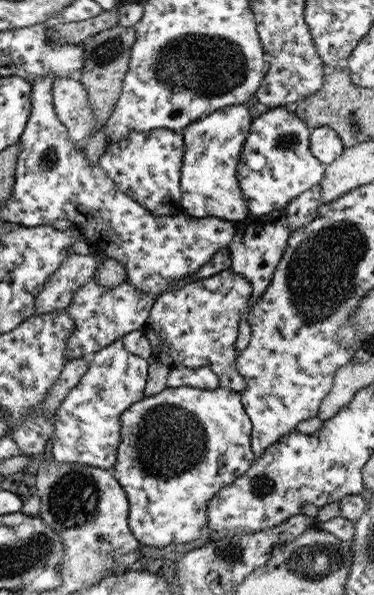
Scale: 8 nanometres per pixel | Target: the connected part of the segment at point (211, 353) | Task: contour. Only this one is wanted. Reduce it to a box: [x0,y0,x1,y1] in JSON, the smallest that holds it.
[142,269,252,393]

